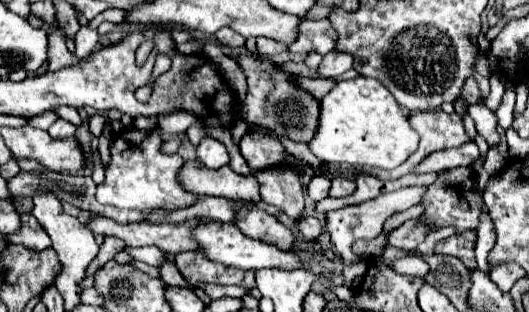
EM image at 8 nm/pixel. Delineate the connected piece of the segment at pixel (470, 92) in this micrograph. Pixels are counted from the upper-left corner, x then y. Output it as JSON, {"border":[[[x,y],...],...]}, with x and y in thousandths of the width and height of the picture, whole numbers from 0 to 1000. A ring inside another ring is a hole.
{"border":[[[885,253],[881,266],[877,266],[877,285],[873,285],[873,298],[870,298],[870,311],[862,317],[862,324],[877,324],[877,330],[904,330],[907,324],[907,311],[911,311],[911,292],[907,292],[907,279],[900,272],[900,260],[896,253]]]}

